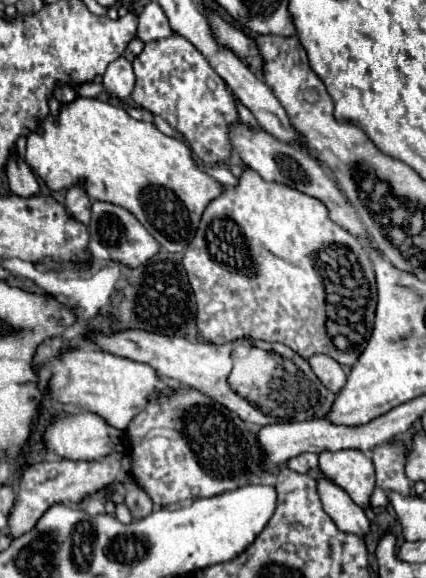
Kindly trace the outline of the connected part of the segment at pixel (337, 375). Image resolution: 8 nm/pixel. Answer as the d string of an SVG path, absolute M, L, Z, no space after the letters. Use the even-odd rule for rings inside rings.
M312 356L310 360L310 366L314 370L314 374L320 378L320 382L330 390L330 392L340 392L342 386L346 384L346 374L342 370L342 366L332 360L330 356Z

